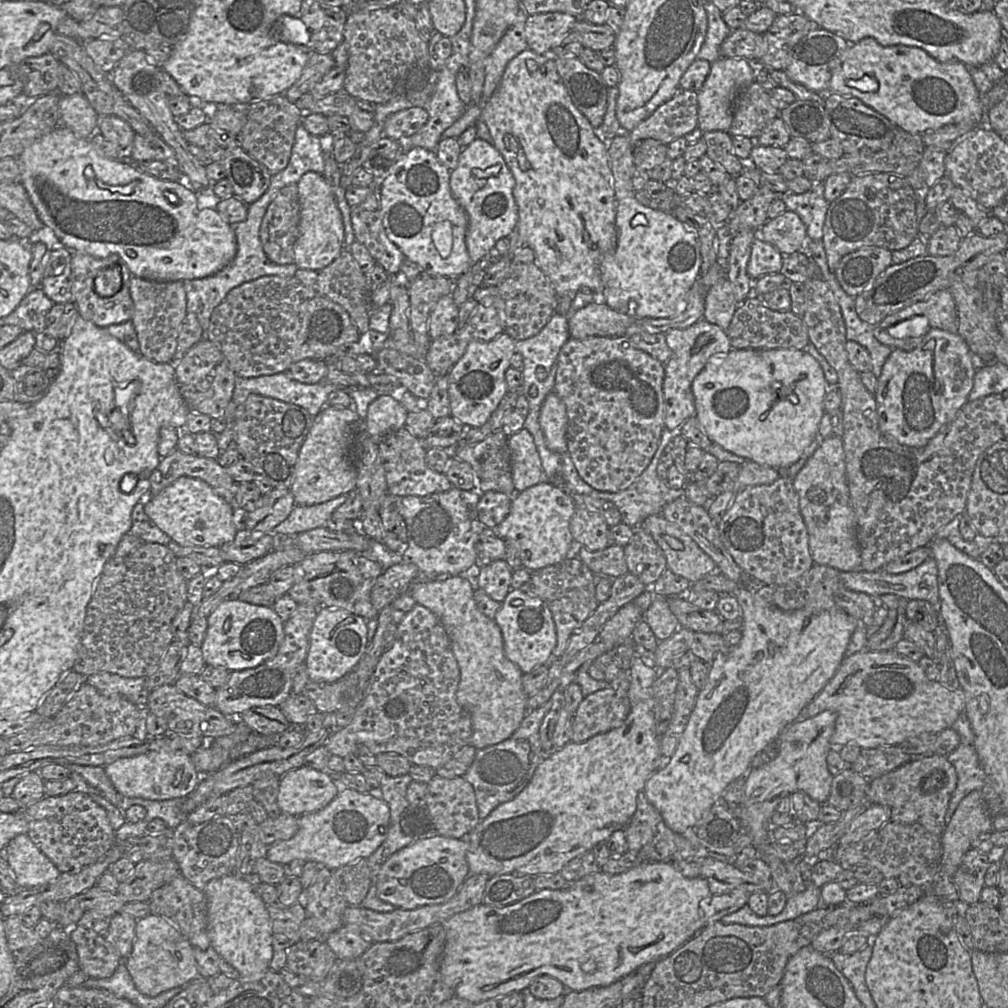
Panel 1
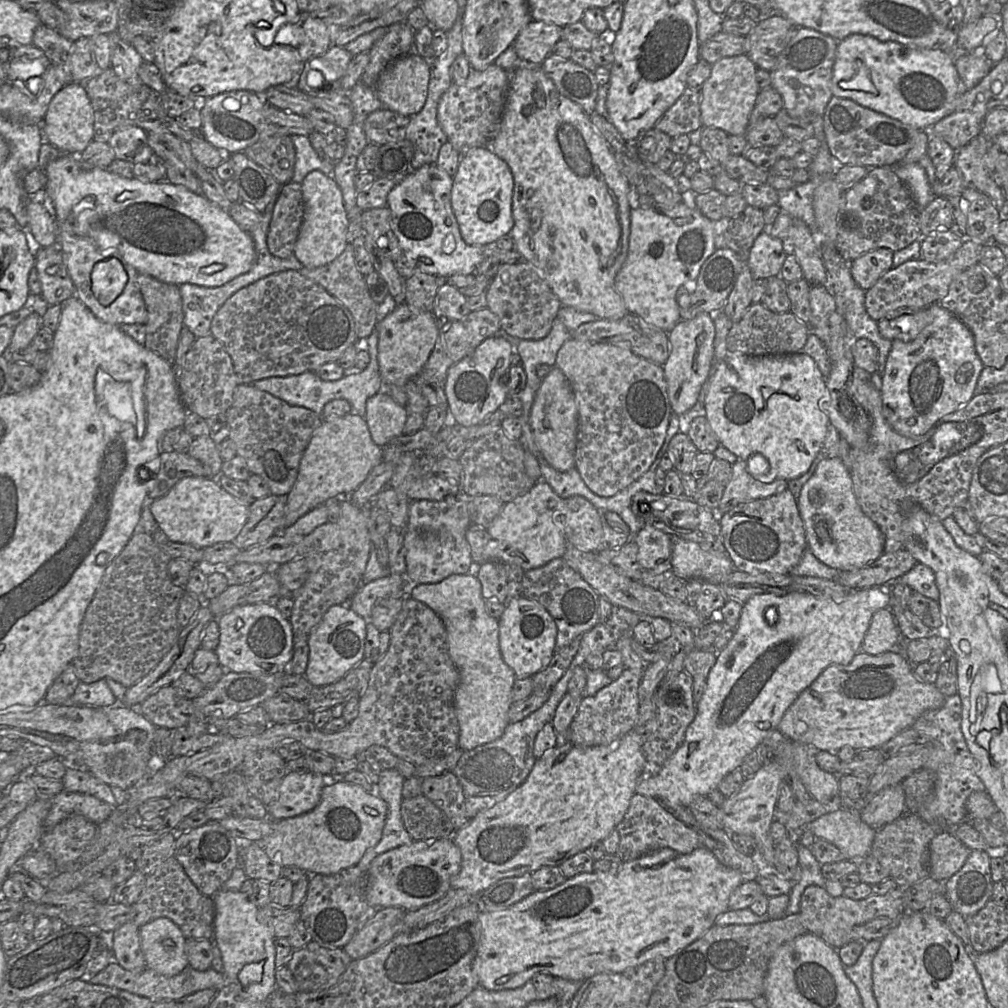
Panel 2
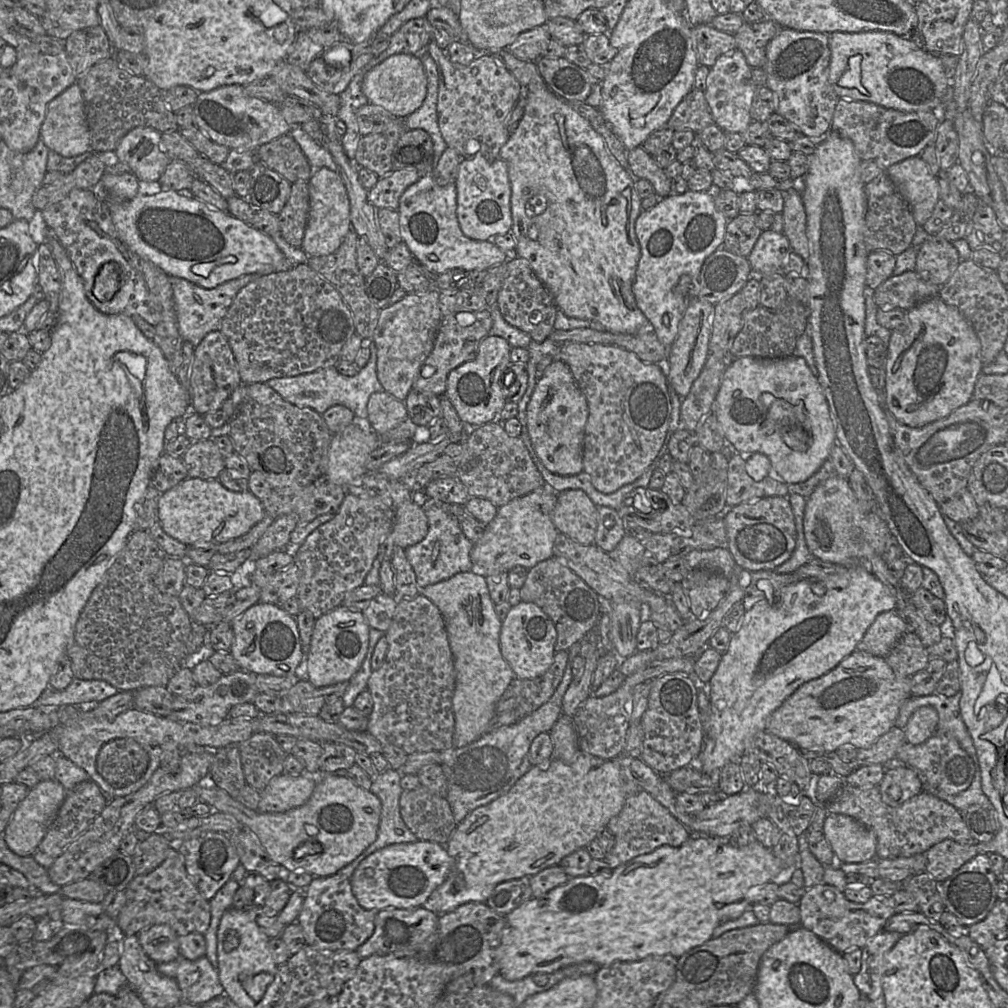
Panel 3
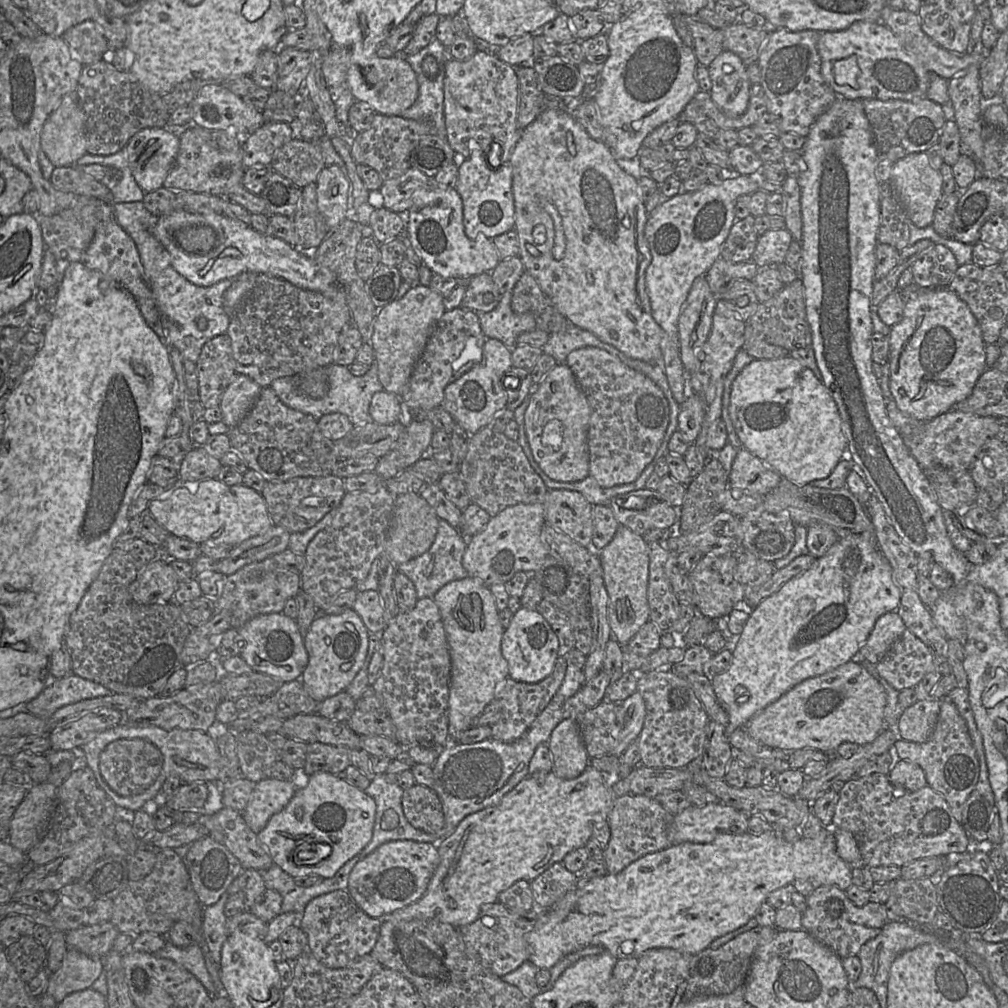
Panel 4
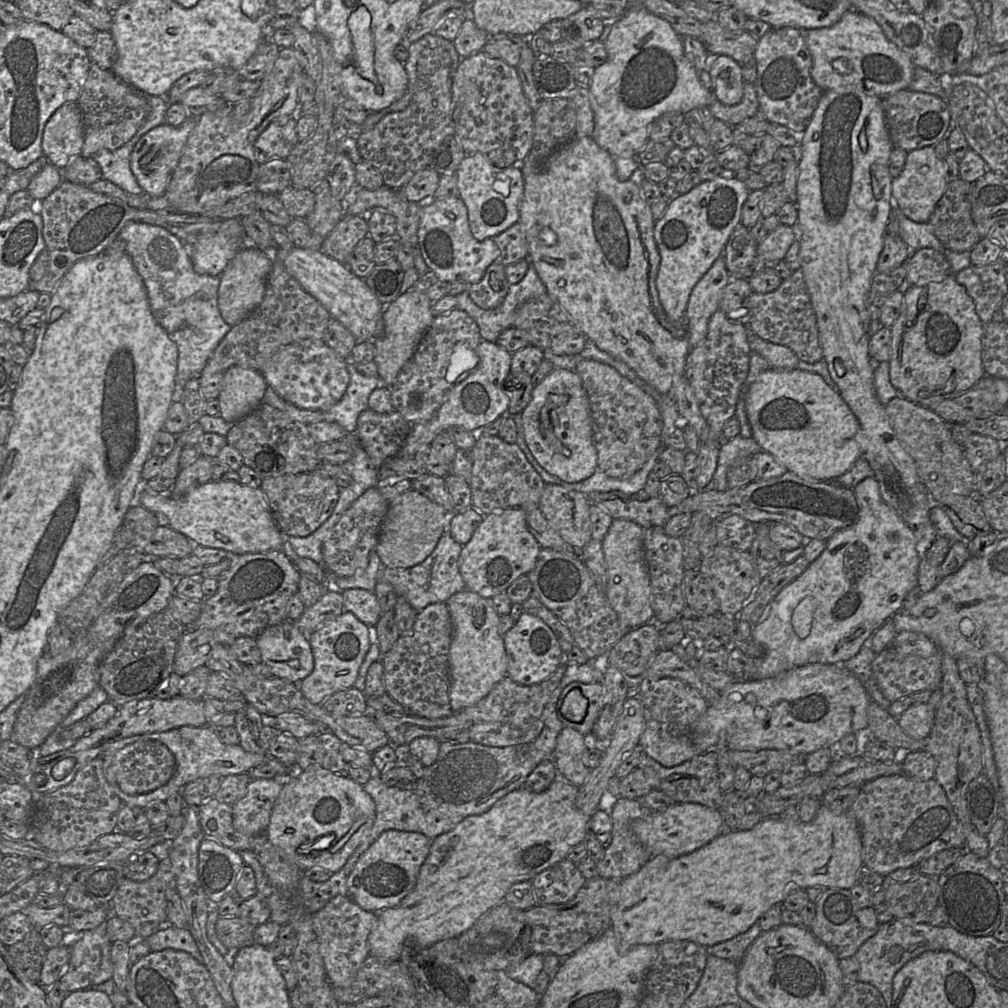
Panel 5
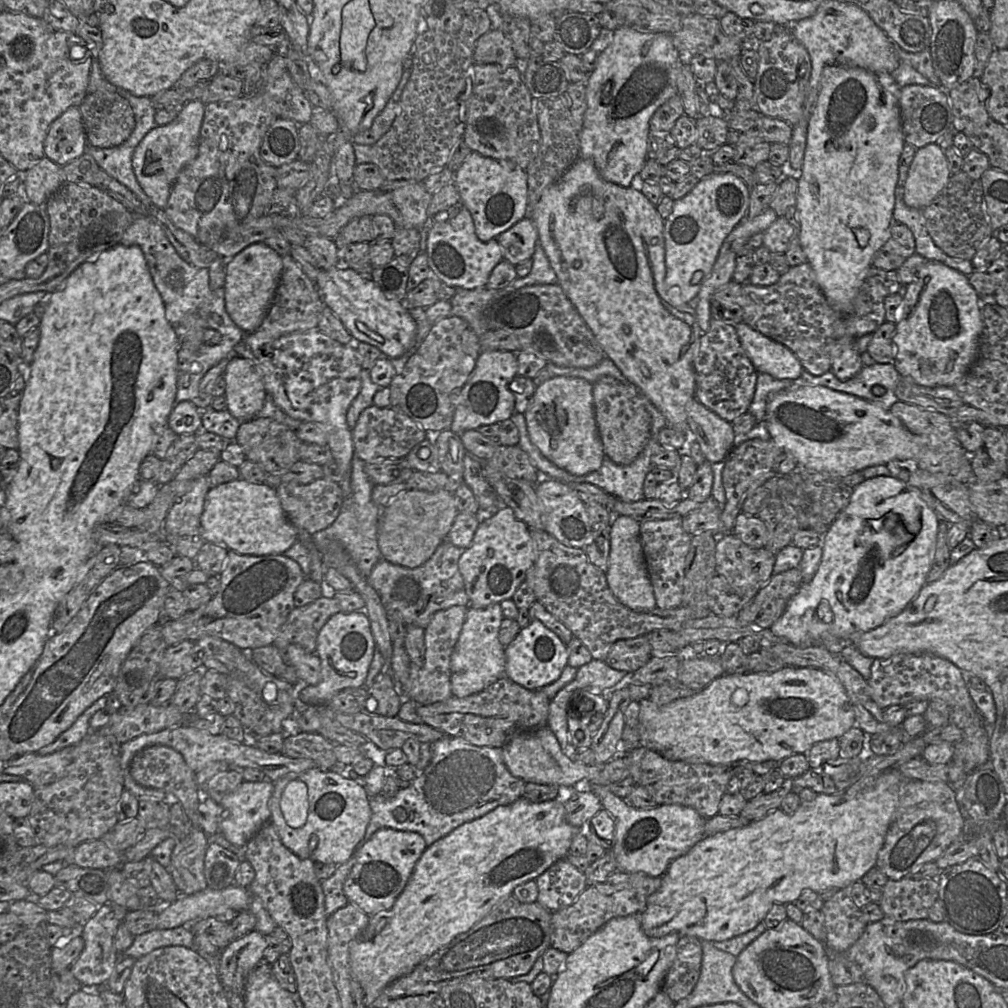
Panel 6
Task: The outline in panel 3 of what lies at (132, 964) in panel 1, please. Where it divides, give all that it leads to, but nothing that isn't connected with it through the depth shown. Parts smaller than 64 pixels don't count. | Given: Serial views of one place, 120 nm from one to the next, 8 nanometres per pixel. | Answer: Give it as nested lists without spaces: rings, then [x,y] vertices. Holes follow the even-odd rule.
[[[166,924],[147,927],[137,938],[146,955],[156,964],[171,962],[180,955],[178,935]]]

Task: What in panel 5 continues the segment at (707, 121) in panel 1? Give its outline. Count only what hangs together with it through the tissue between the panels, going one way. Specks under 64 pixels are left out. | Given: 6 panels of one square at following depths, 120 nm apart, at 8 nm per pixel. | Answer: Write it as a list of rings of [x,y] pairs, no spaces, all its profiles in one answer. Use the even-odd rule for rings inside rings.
[[[727,55],[711,58],[708,73],[714,84],[714,97],[725,105],[741,102],[744,93],[744,79],[741,65]]]

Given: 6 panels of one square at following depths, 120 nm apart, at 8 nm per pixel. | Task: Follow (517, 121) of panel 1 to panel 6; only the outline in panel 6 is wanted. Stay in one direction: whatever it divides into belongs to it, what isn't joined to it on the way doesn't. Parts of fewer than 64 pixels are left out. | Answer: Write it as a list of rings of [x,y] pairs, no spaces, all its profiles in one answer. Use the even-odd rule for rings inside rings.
[[[580,157],[556,183],[544,190],[538,203],[526,217],[529,217],[537,228],[538,240],[558,277],[558,284],[563,288],[567,297],[593,332],[606,357],[612,360],[622,374],[635,384],[662,413],[667,425],[688,434],[686,405],[695,398],[696,385],[693,363],[703,332],[696,321],[695,309],[690,304],[685,303],[676,307],[670,302],[665,286],[664,219],[657,212],[656,206],[641,191],[631,186],[622,187],[604,180],[592,159]]]

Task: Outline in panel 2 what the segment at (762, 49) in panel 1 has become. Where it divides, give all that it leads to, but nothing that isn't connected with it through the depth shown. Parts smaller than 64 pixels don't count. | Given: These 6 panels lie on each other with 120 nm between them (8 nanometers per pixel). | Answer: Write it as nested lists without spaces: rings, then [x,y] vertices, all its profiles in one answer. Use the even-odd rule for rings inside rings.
[[[718,32],[700,44],[699,56],[709,64],[714,64],[724,57],[747,54],[747,38],[726,32]]]

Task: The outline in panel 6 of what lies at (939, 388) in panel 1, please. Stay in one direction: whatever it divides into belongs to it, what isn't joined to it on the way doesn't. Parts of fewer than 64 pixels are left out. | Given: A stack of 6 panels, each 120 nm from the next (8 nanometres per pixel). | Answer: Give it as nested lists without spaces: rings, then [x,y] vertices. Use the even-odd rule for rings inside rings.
[[[927,260],[917,271],[915,280],[907,284],[903,295],[901,318],[893,336],[893,364],[900,376],[911,377],[919,385],[953,387],[980,356],[982,328],[982,300],[969,283],[968,276],[941,262]]]

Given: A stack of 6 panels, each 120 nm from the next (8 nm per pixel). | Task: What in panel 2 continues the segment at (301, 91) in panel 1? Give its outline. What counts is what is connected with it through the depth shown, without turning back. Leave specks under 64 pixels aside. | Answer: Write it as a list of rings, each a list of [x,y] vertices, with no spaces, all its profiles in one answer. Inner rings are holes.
[[[333,45],[323,54],[304,63],[296,87],[307,95],[317,95],[324,89],[324,84],[341,80],[352,58],[352,54],[344,47]]]

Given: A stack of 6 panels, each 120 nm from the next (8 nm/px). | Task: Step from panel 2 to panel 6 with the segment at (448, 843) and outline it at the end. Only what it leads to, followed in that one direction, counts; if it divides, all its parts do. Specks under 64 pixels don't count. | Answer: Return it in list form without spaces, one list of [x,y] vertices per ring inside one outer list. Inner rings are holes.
[[[381,828],[359,849],[343,891],[349,902],[368,916],[390,909],[407,885],[414,867],[427,848],[424,838],[411,831]]]

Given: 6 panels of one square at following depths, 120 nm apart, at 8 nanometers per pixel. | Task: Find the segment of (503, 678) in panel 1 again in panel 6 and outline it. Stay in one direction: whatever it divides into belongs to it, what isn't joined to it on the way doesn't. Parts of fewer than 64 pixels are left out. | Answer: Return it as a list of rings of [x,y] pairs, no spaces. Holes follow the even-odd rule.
[[[499,603],[485,608],[468,607],[465,621],[450,657],[451,694],[464,698],[479,693],[504,676],[504,648],[498,640],[498,632],[503,620]]]

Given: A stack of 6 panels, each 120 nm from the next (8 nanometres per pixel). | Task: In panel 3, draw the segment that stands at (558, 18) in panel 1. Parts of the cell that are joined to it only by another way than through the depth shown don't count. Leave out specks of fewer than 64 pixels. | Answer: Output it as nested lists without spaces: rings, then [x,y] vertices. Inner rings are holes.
[[[546,23],[519,34],[507,49],[515,57],[524,61],[536,62],[543,56],[551,36]]]

